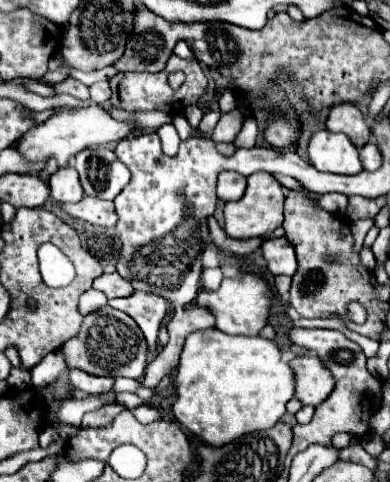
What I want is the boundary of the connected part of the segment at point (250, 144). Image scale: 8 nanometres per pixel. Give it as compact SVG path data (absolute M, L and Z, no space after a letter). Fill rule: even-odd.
M247 117L241 131L234 140L234 144L237 148L253 148L259 133L255 118Z

